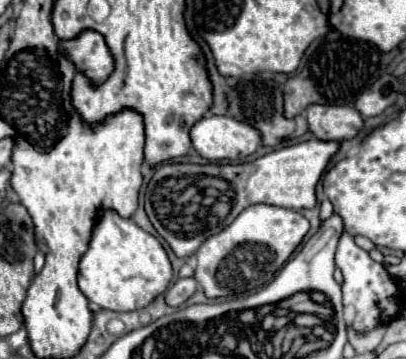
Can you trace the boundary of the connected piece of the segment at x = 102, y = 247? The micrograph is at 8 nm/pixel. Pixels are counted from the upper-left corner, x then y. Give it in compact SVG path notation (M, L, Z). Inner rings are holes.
M112 209L100 211L78 267L78 287L92 303L110 311L136 311L164 293L170 279L172 265L156 237Z

